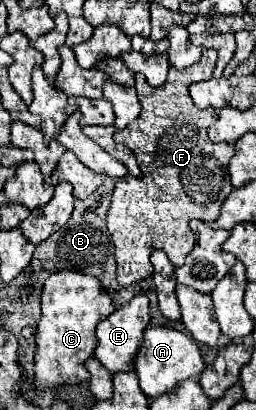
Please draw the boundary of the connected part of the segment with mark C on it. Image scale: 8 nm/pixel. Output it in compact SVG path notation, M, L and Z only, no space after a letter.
M58 271L52 273L42 289L42 317L36 327L34 385L38 389L58 385L86 385L90 373L84 361L96 349L96 325L114 311L114 303L92 275Z

